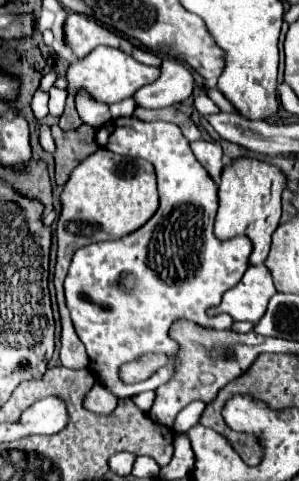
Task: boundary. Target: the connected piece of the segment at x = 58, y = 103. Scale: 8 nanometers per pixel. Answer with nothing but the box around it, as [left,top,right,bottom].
[48,87,66,117]

